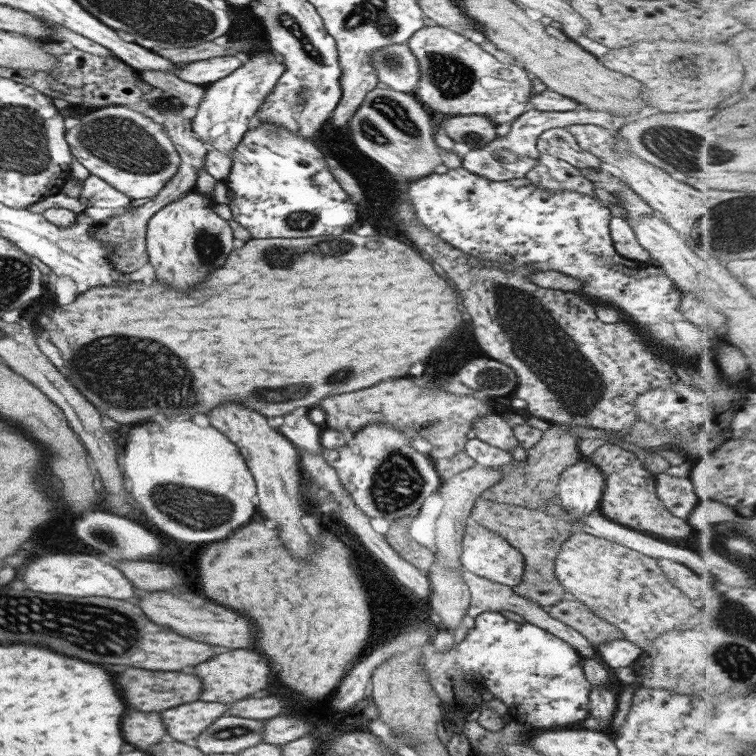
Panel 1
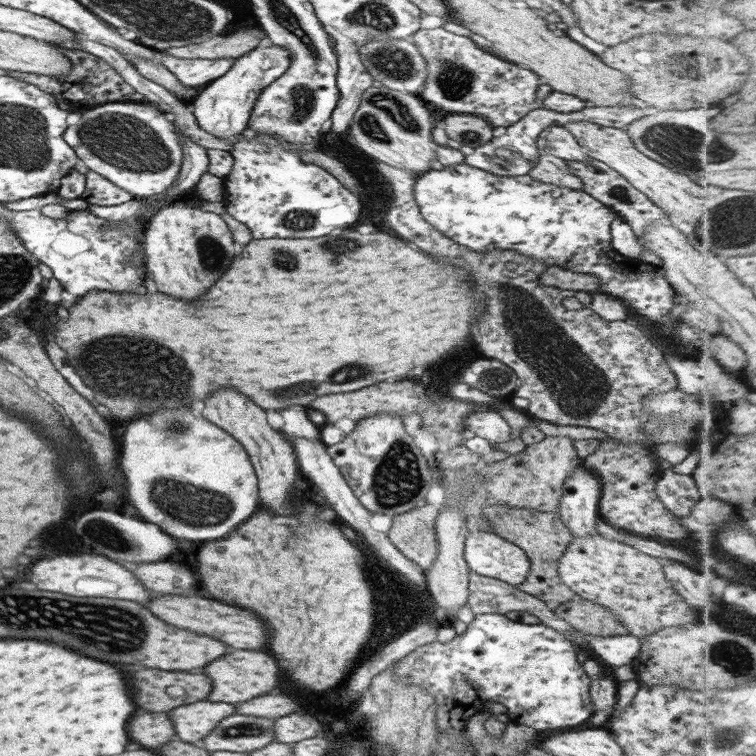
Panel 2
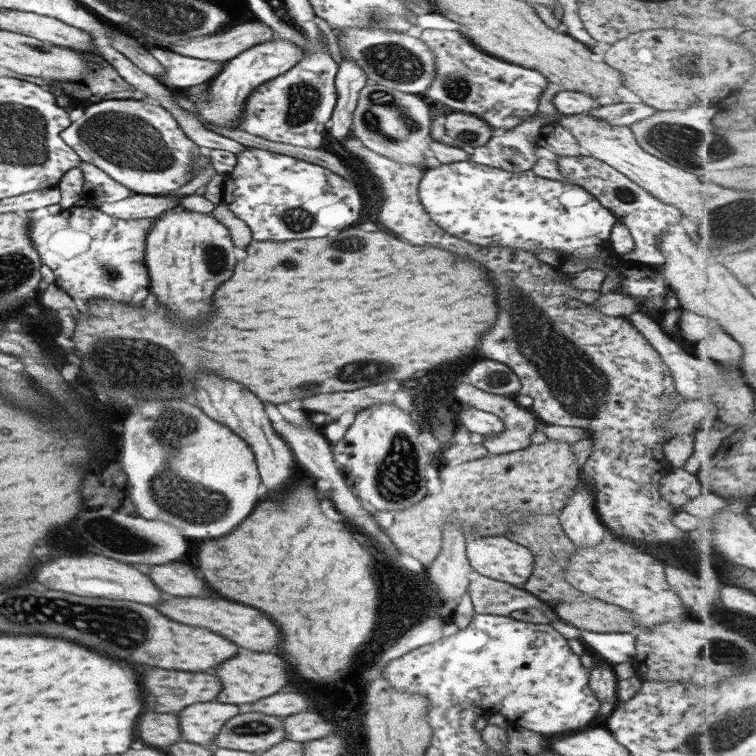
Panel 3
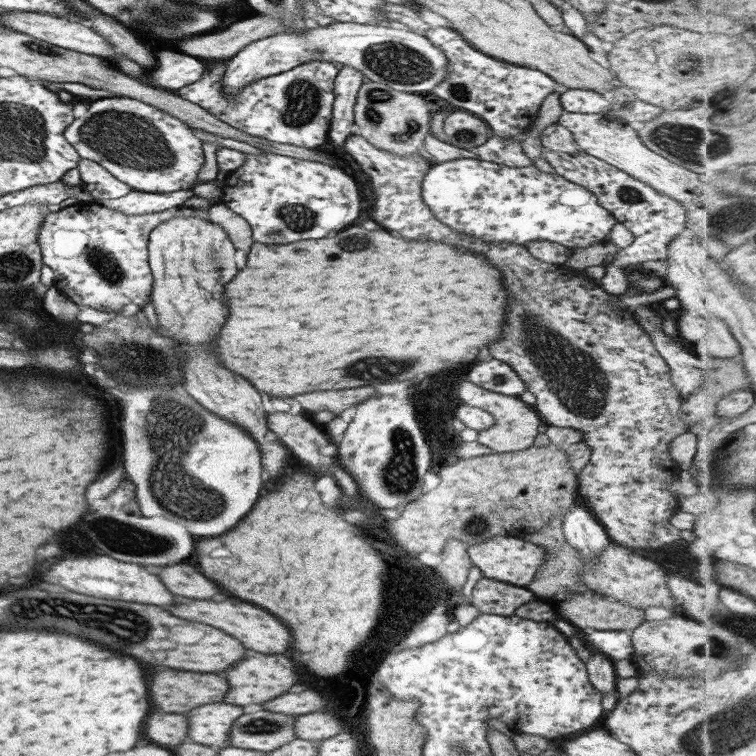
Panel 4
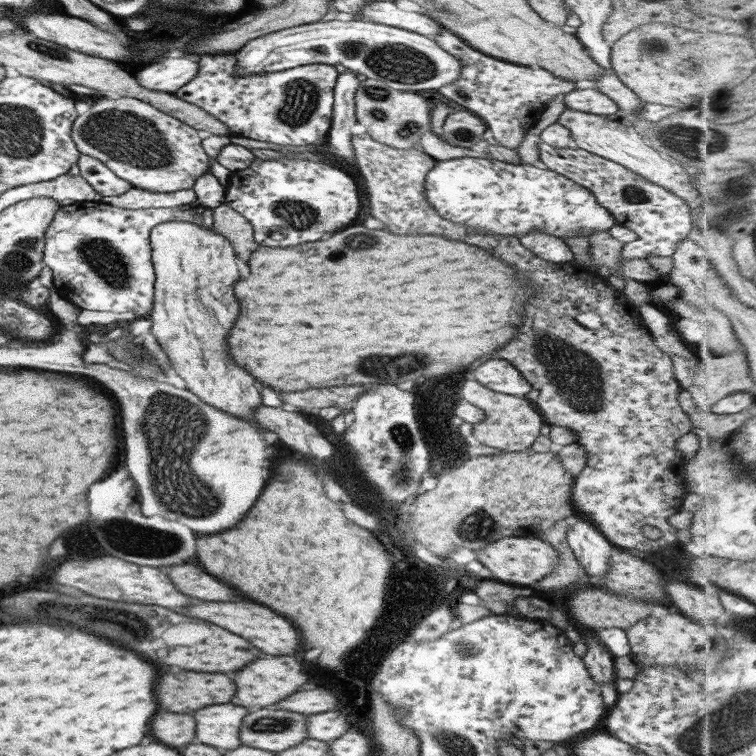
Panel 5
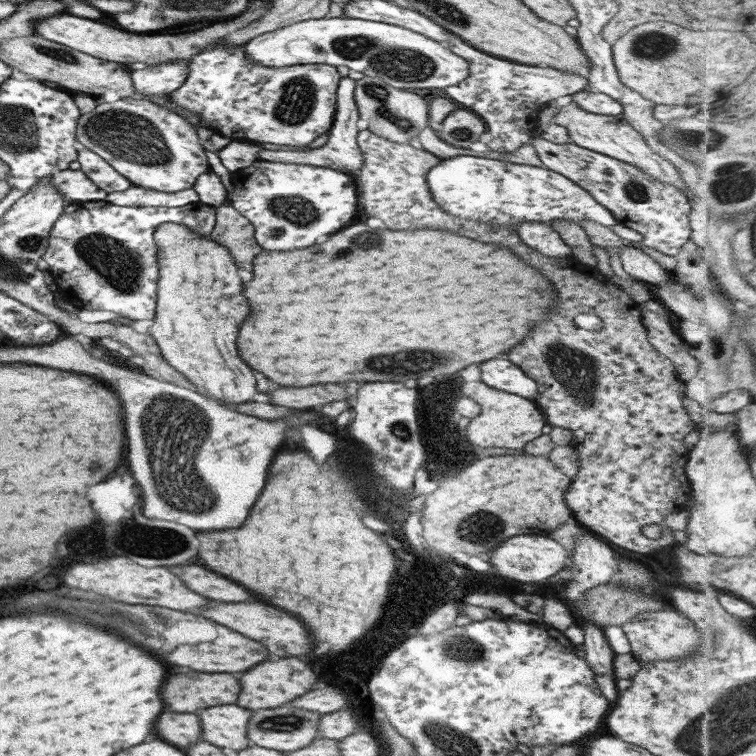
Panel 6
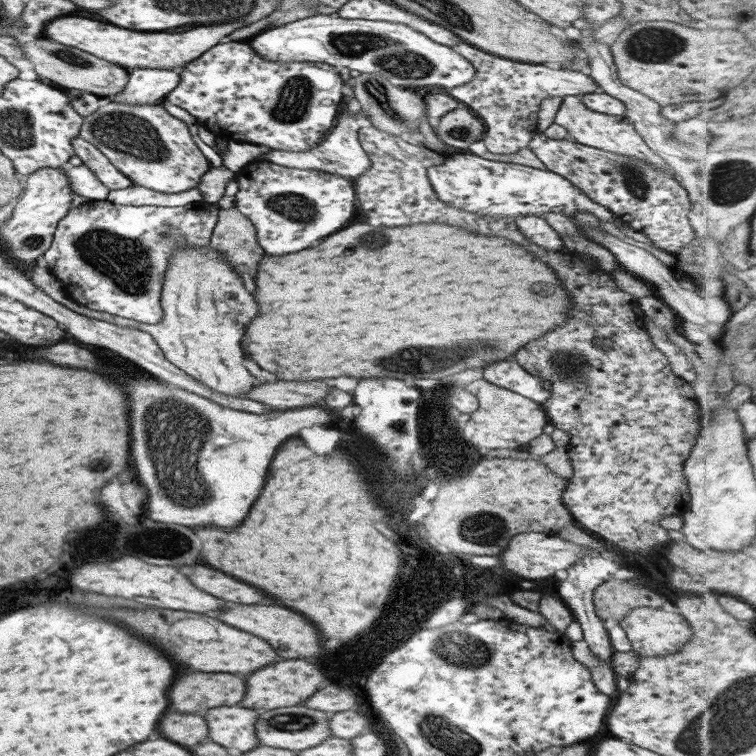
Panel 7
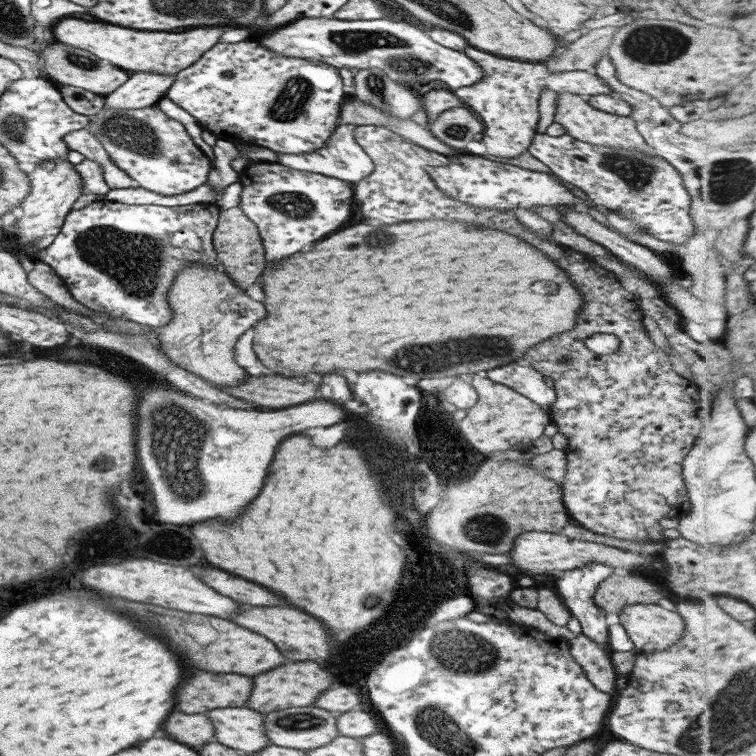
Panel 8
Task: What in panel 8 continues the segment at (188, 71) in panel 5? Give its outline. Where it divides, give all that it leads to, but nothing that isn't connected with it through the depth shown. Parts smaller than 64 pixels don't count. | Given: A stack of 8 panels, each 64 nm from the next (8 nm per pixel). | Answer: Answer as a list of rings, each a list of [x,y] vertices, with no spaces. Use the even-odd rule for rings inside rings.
[[[133,72],[128,80],[103,100],[104,107],[139,109],[152,106],[165,96],[166,90],[176,80],[175,75],[154,72]]]

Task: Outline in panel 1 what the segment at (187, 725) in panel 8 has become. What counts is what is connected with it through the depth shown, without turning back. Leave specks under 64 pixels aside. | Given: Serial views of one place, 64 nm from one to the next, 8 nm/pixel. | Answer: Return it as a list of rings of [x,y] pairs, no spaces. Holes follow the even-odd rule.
[[[126,710],[122,716],[122,736],[128,744],[148,748],[162,741],[164,734],[168,734],[166,726],[156,712]]]

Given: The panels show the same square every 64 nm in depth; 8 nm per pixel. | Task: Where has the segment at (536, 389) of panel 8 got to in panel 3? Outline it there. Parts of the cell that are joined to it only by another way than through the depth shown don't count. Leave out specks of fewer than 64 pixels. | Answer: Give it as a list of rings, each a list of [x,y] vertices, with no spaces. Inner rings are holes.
[[[484,359],[476,362],[468,370],[465,379],[472,386],[490,394],[511,394],[514,397],[520,390],[518,375],[509,366],[495,360]]]

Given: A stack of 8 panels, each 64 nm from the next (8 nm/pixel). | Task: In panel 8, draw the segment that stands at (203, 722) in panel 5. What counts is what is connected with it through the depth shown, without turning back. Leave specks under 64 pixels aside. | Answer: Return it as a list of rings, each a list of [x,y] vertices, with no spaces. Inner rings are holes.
[[[216,708],[208,712],[216,730],[216,740],[248,755],[270,744],[264,732],[264,715],[250,708]]]

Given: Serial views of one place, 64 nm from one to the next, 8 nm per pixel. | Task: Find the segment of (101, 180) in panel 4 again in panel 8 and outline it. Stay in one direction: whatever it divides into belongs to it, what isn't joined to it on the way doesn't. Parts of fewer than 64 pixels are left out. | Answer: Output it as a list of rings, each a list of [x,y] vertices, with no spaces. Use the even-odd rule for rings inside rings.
[[[88,128],[74,130],[64,136],[69,151],[76,151],[84,155],[86,160],[90,160],[100,166],[102,177],[110,189],[125,189],[136,186],[134,179],[129,178],[126,172],[117,168],[108,157],[102,144],[96,139],[94,134],[90,134]]]

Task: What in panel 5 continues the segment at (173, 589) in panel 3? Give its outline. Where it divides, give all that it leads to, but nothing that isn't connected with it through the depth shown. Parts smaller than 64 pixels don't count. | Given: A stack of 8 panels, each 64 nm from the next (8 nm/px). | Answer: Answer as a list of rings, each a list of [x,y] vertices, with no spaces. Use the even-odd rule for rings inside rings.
[[[192,564],[172,566],[168,572],[172,584],[176,584],[178,592],[186,592],[186,596],[200,598],[200,600],[234,600],[236,592],[222,584],[220,580],[214,580],[204,570]]]

